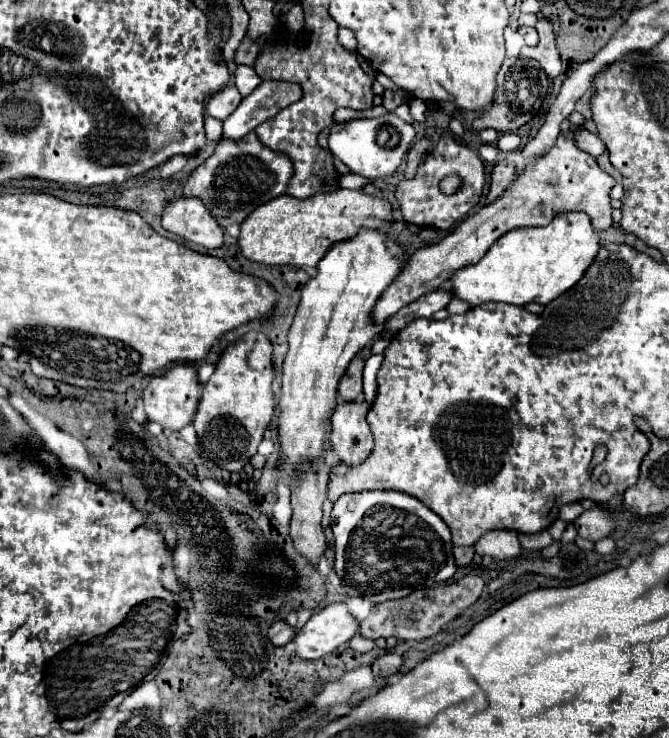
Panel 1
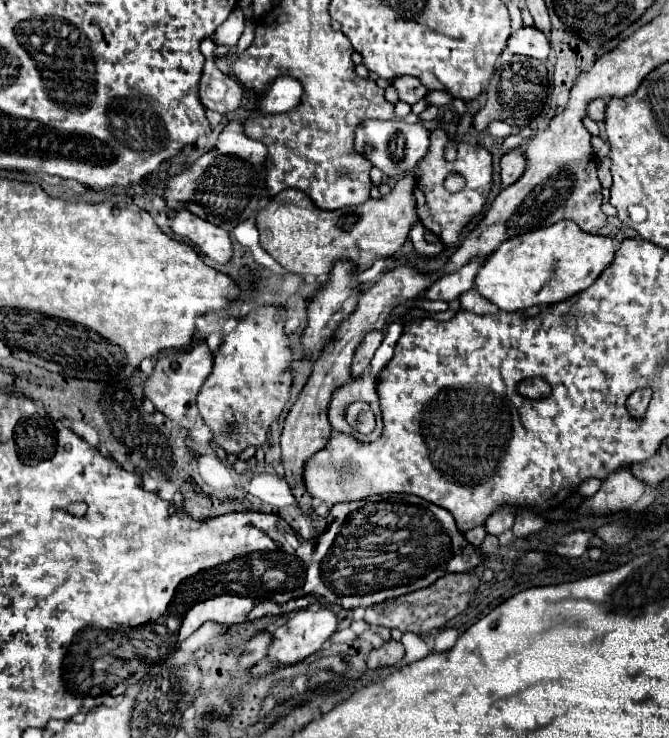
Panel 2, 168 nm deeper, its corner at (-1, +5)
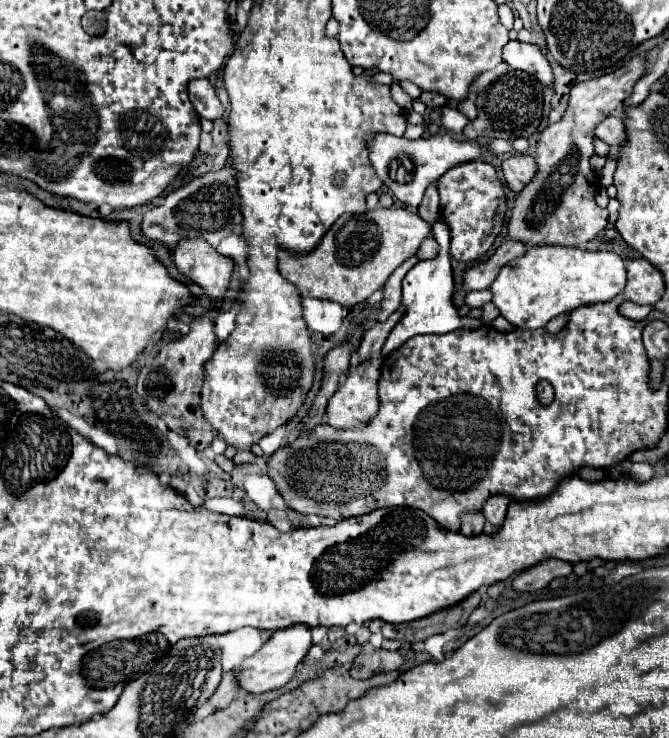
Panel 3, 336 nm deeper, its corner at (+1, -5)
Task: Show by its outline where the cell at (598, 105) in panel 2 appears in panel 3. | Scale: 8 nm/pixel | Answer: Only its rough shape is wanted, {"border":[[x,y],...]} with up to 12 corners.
{"border":[[606,116],[596,126],[596,136],[608,146],[624,142],[622,118]]}

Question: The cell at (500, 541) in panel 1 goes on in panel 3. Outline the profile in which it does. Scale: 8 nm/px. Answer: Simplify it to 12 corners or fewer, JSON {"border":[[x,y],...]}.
{"border":[[492,496],[484,504],[486,520],[500,528],[506,520],[508,496]]}

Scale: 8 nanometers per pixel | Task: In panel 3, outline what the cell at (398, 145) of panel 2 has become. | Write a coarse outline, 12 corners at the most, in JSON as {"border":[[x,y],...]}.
{"border":[[446,134],[368,136],[370,162],[400,202],[452,166],[478,160],[480,140]]}

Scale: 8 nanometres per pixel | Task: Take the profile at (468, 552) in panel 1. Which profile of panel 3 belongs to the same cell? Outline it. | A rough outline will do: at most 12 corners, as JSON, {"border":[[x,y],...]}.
{"border":[[484,514],[464,516],[462,534],[478,536],[484,530]]}

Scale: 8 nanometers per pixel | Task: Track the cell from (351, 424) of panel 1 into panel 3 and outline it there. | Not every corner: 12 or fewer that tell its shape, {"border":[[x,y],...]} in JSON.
{"border":[[380,358],[358,364],[326,406],[334,428],[378,412]]}

